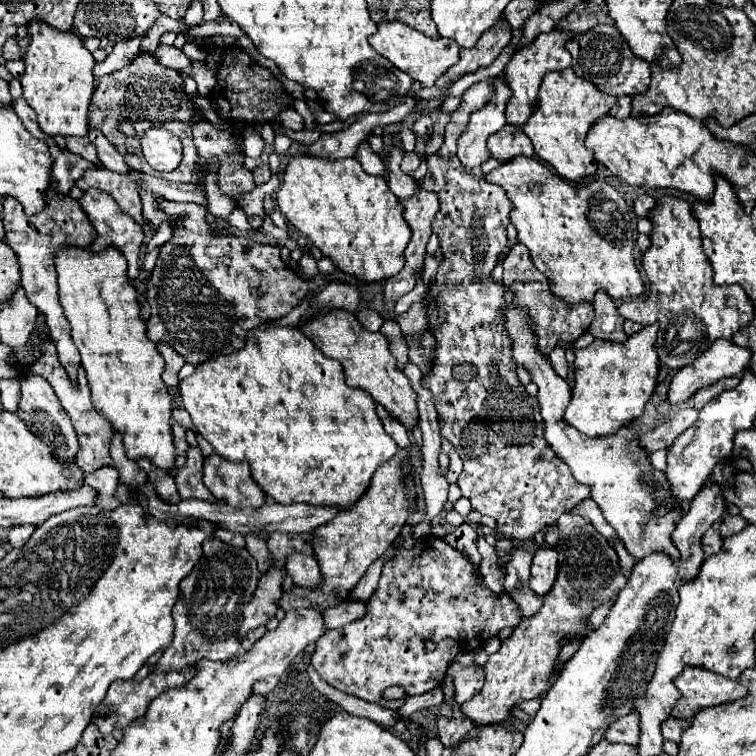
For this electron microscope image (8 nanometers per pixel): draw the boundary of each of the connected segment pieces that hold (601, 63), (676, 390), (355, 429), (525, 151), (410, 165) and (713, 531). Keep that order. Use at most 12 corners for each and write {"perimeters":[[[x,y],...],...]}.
{"perimeters":[[[614,25],[566,43],[572,69],[610,95],[650,85]],[[714,341],[676,371],[668,401],[690,399],[722,377],[746,371],[750,349]],[[262,323],[178,389],[276,503],[348,507],[398,451],[370,393]],[[506,123],[488,139],[498,161],[534,155],[530,137]],[[418,151],[404,155],[402,171],[416,171],[420,165]],[[712,525],[702,535],[702,551],[706,557],[718,553],[722,537]]]}

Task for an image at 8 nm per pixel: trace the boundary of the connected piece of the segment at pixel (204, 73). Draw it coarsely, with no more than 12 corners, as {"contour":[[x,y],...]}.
{"contour":[[191,62],[198,92],[209,96],[216,85],[216,71],[200,62]]}

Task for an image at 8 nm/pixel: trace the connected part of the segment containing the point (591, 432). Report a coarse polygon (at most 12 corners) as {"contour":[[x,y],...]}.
{"contour":[[658,323],[576,351],[564,421],[588,437],[640,419]]}

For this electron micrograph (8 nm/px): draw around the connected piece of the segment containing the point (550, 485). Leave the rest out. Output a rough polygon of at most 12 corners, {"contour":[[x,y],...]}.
{"contour":[[456,157],[422,179],[444,261],[424,297],[440,437],[472,509],[528,541],[590,496],[546,445],[502,333],[508,195]]}

